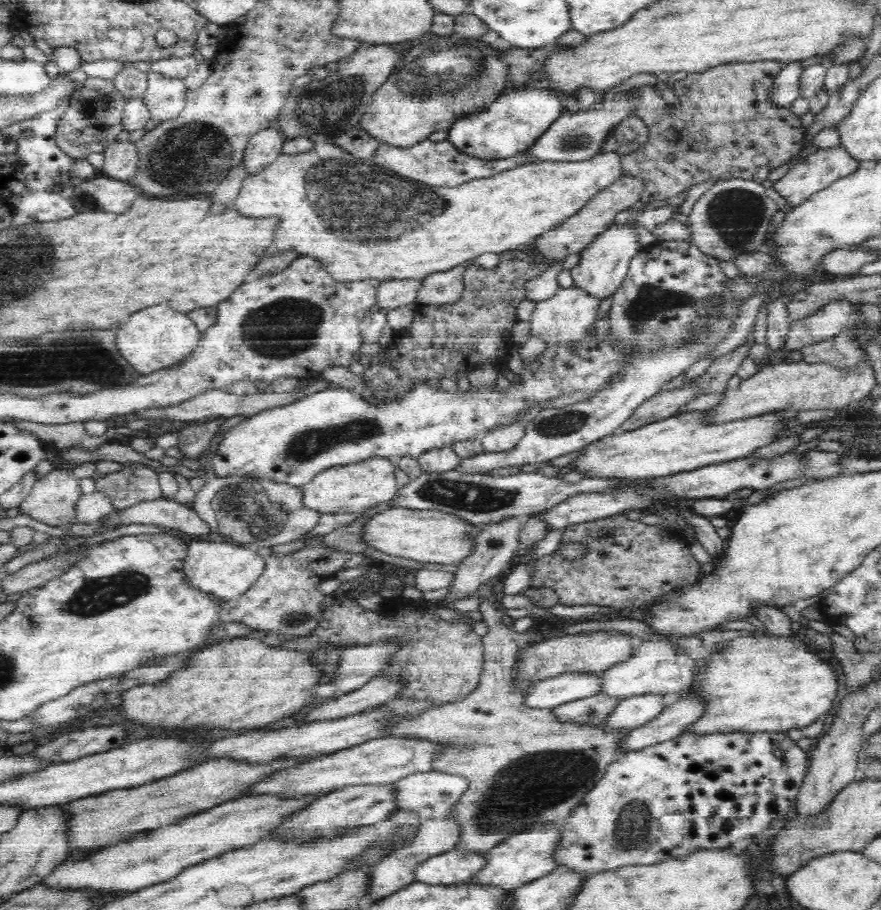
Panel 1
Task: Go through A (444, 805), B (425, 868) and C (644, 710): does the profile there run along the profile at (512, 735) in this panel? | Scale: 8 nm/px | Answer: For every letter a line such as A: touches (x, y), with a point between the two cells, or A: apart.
A: touches (455, 775)
B: touches (469, 850)
C: touches (614, 729)

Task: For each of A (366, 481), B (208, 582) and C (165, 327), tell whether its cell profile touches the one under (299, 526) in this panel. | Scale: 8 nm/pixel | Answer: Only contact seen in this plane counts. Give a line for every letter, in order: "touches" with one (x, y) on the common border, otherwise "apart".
A: touches (304, 505)
B: touches (233, 542)
C: apart

